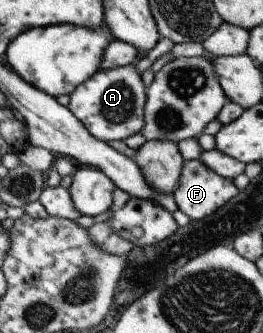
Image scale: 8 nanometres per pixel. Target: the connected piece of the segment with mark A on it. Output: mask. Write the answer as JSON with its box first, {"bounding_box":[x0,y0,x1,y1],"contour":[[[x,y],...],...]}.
{"bounding_box":[67,65,146,142],"contour":[[[135,65],[116,67],[113,69],[96,70],[96,72],[88,77],[83,83],[80,83],[69,95],[67,109],[75,116],[77,121],[98,140],[107,142],[115,139],[115,141],[124,141],[129,136],[139,134],[143,125],[143,106],[146,100],[146,87],[141,82],[139,71]]]}

